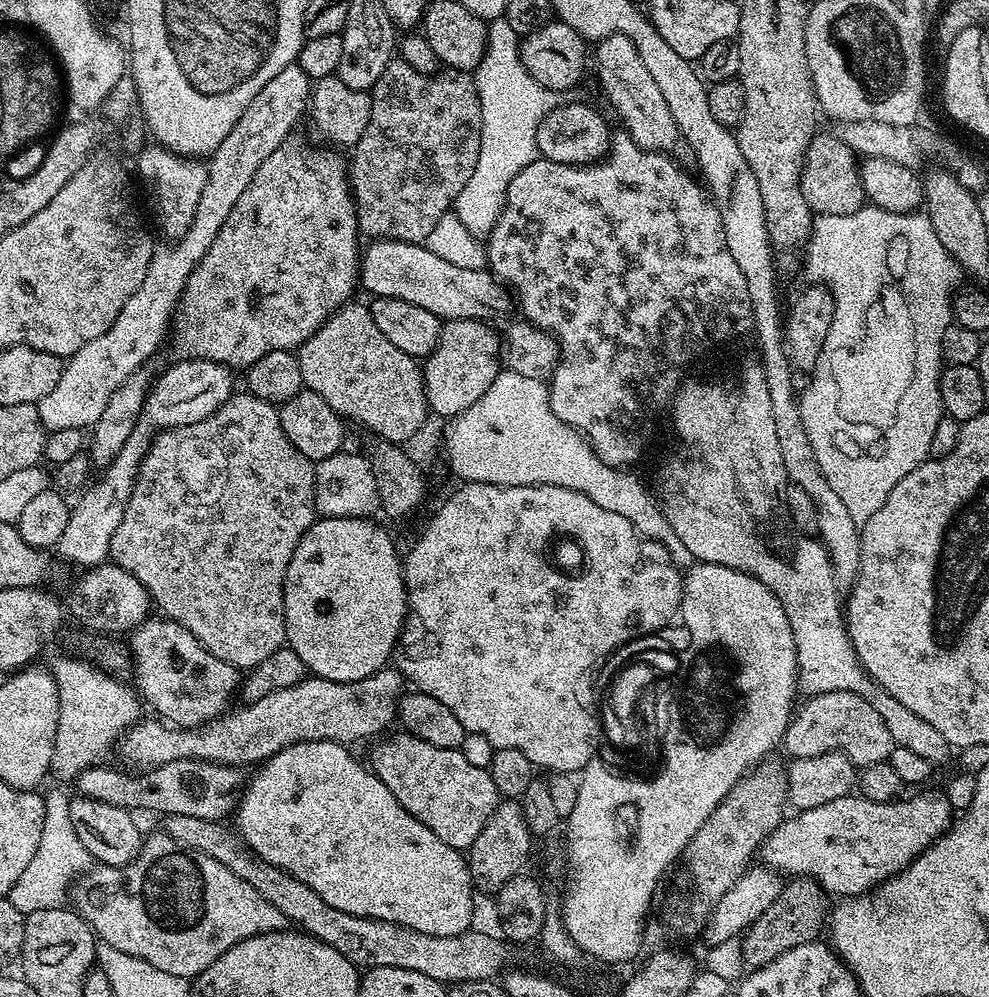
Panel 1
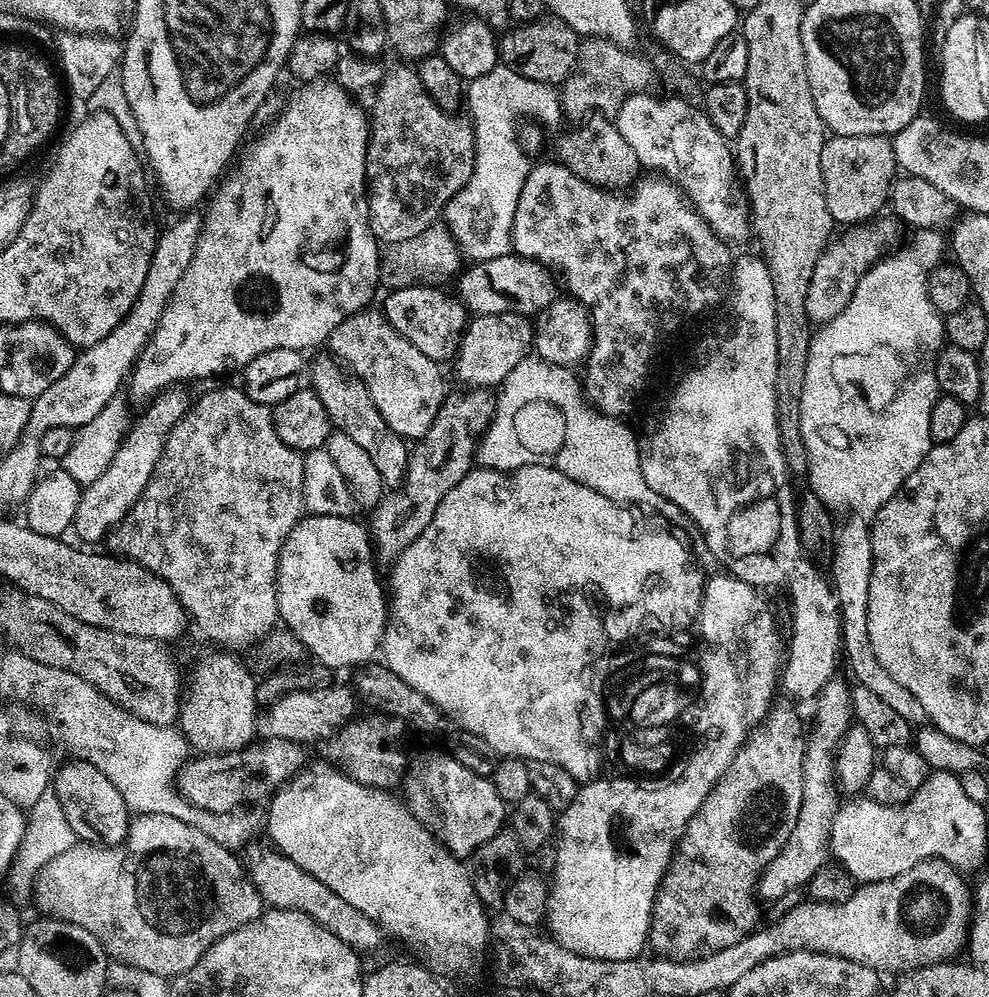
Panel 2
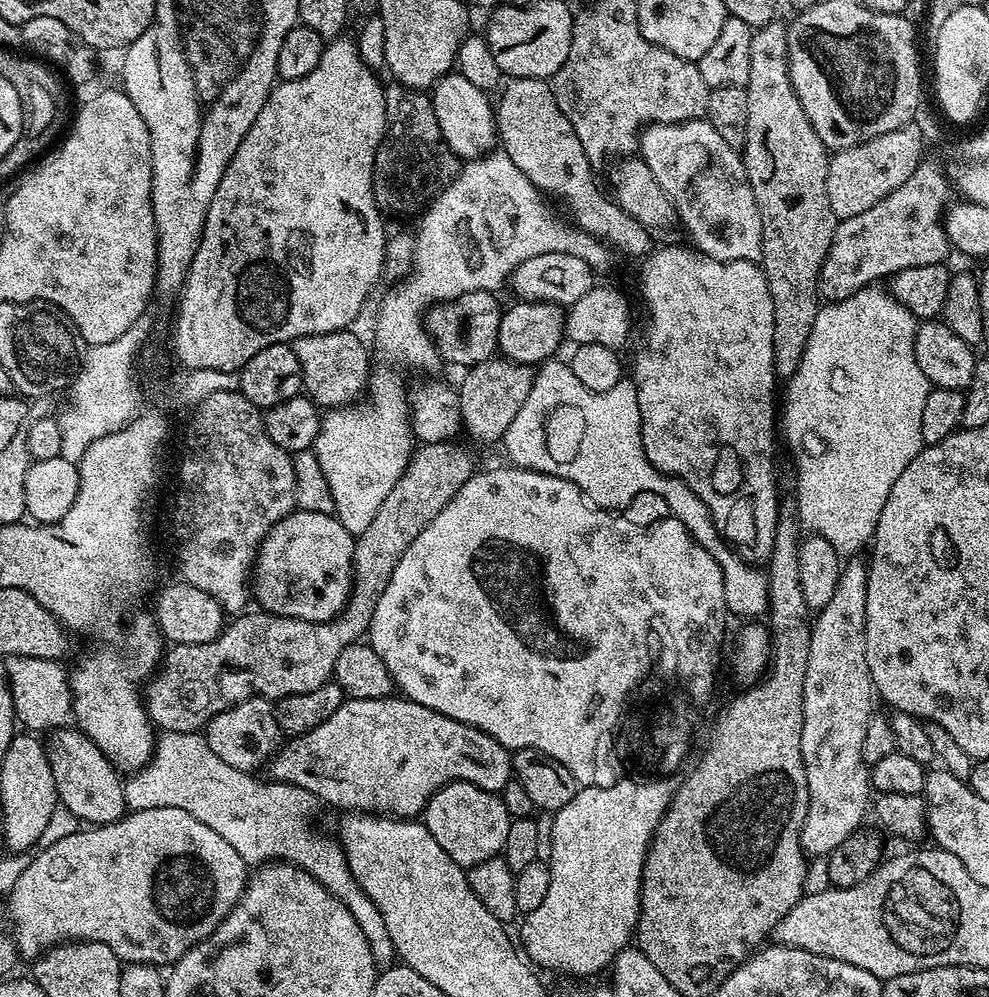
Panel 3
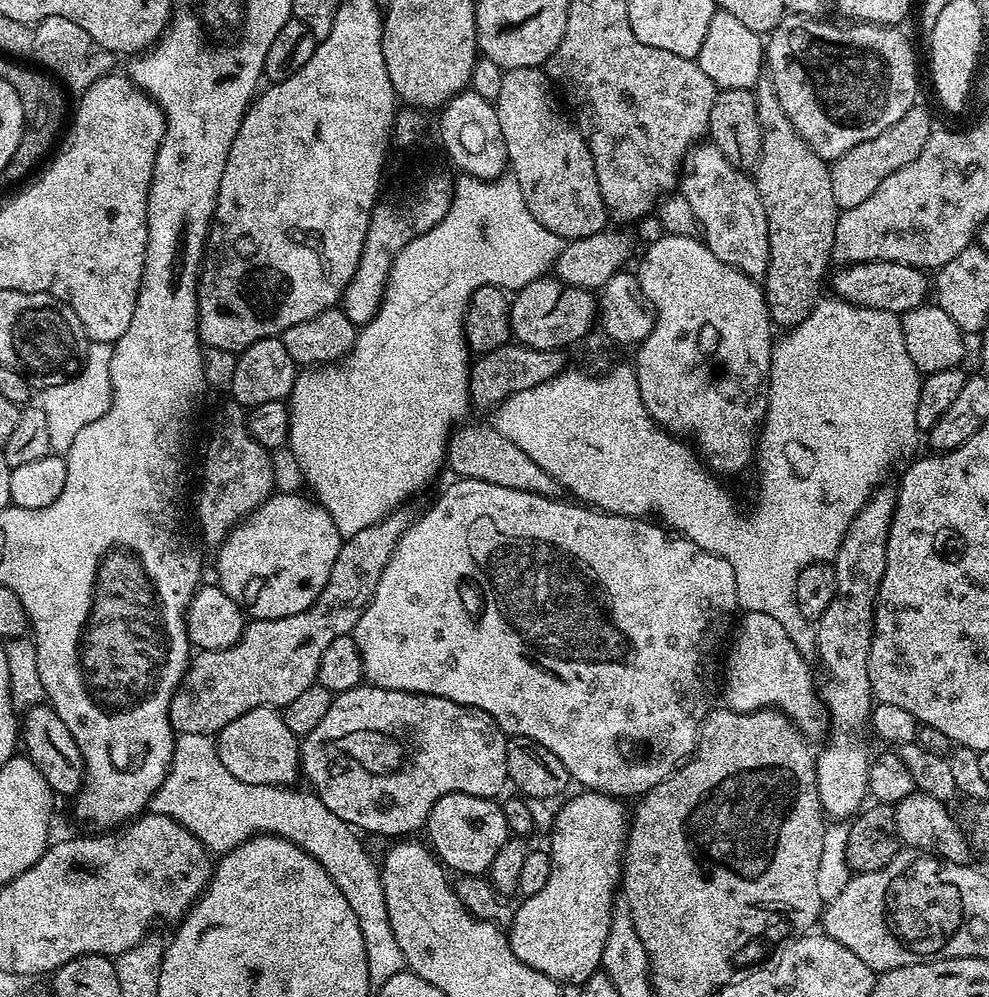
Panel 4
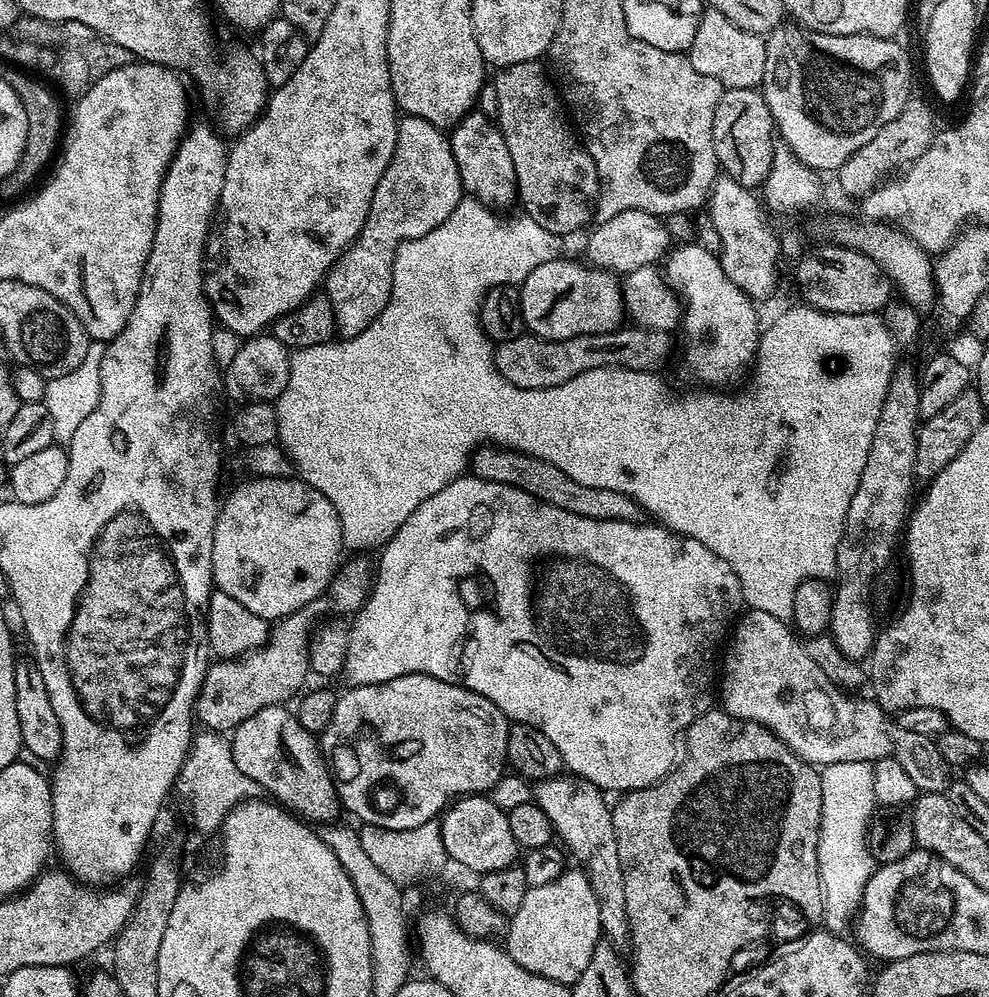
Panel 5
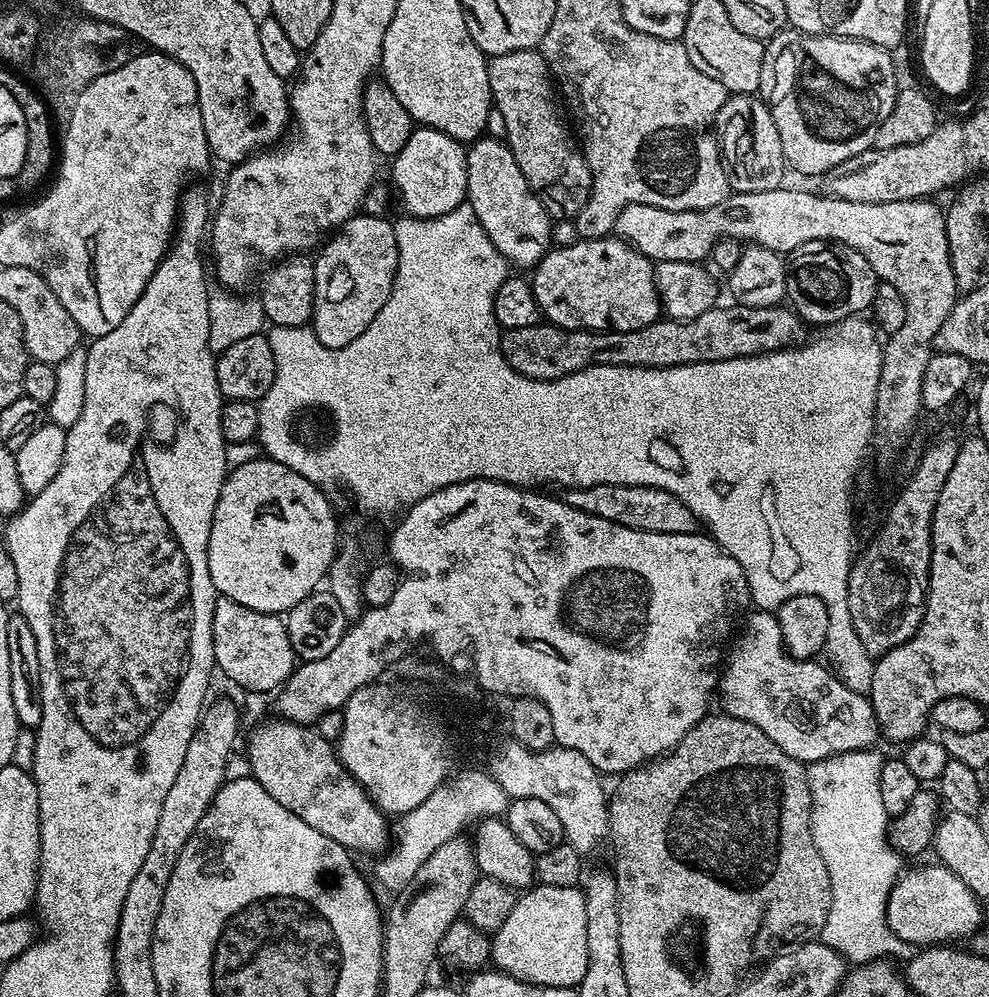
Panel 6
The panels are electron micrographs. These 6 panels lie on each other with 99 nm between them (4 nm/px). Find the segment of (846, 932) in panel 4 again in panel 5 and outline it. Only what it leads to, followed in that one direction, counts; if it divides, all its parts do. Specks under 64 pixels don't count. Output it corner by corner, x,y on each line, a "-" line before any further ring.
917,847
910,854
906,854
906,858
898,858
898,862
879,865
879,867
873,871
872,877
868,879
868,885
864,887
864,897
860,899
860,911
858,913
861,940
859,940
859,943
862,945
865,953
873,952
874,955
881,956
881,961
884,962
890,960
901,960
902,958
910,958
914,954
920,954
920,942
916,942
916,940
908,938
908,936
906,936
906,934
896,926
896,922
892,920
892,894
896,892
896,888
898,888
906,878
914,876
918,870
922,870
922,868
924,868
924,864
926,864
926,858
924,858
924,855
926,855
926,853
928,853
926,849

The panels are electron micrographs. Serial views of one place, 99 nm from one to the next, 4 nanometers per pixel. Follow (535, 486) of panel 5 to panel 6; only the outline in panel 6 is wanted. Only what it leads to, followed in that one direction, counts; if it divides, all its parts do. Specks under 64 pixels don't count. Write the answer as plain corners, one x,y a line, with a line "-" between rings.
603,484
589,488
567,489
562,499
564,503
574,506
574,510
594,514
594,518
606,518
606,522
614,522
630,530
642,530
654,534
686,534
697,531
698,528
696,515
678,497
661,488

